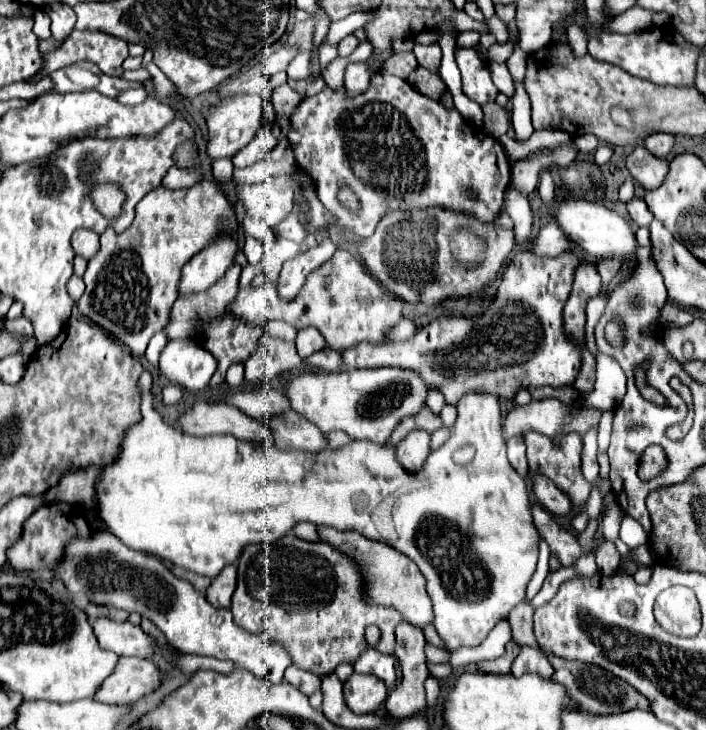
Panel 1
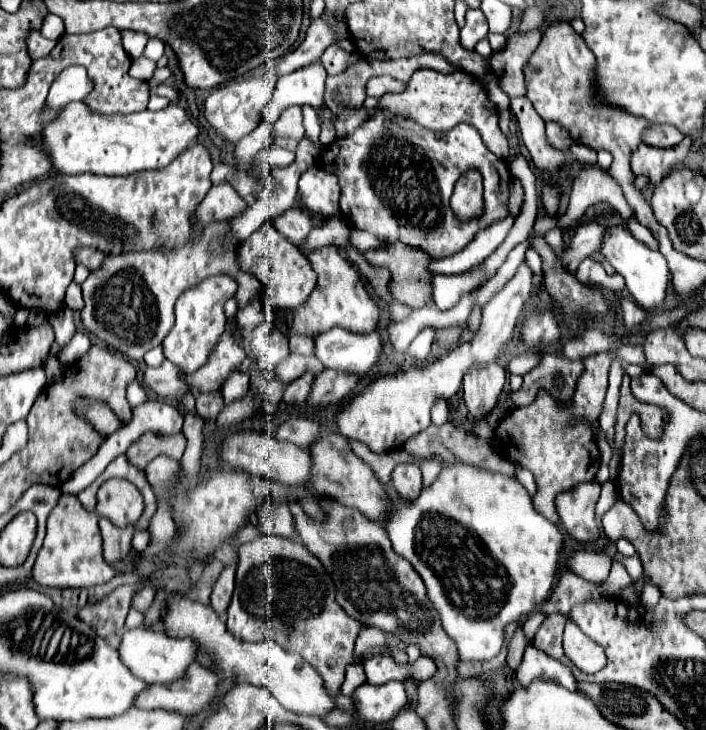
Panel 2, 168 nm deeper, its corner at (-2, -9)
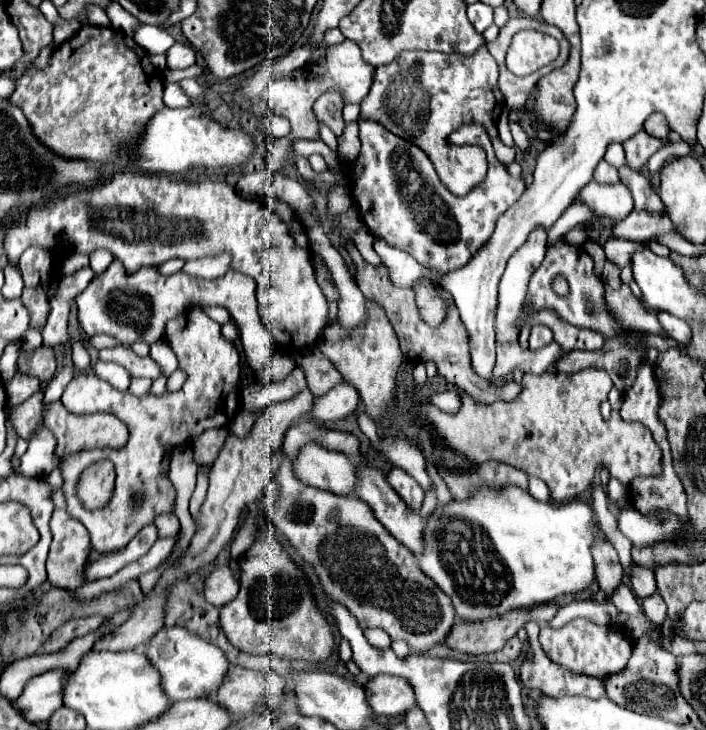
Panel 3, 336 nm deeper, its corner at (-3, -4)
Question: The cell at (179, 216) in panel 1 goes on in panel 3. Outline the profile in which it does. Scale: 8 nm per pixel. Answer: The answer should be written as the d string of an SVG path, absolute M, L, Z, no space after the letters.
M112 260L112 264L102 274L96 274L88 288L76 298L78 320L84 332L88 336L110 334L122 344L158 342L160 338L164 338L164 324L178 316L192 302L208 306L226 306L240 330L250 368L254 372L260 372L268 364L274 354L274 346L268 328L264 328L264 322L260 320L256 304L256 282L236 270L228 270L226 276L216 280L202 280L186 272L164 276L158 272L156 266L144 266L134 274L128 274L120 260Z

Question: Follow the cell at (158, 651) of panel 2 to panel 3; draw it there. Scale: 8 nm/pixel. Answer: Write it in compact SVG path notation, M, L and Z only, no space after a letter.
M180 626L158 630L146 644L146 654L150 664L160 672L160 684L164 684L164 692L168 692L168 698L172 702L208 696L220 686L222 678L230 668L230 662L218 646L202 640L200 636Z

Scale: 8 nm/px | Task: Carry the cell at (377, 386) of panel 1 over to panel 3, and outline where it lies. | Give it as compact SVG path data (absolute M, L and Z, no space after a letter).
M538 228L528 236L526 244L520 246L508 260L506 272L502 274L500 288L498 288L498 308L496 308L496 342L498 344L518 344L520 330L518 330L516 322L520 320L520 314L522 314L522 304L528 294L530 276L542 264L544 254L546 254L546 230Z

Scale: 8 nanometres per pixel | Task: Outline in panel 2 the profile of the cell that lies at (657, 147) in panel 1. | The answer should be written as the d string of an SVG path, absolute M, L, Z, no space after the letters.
M651 125L643 131L643 143L655 145L655 147L661 147L661 149L673 147L681 139L683 139L683 135L671 125Z

